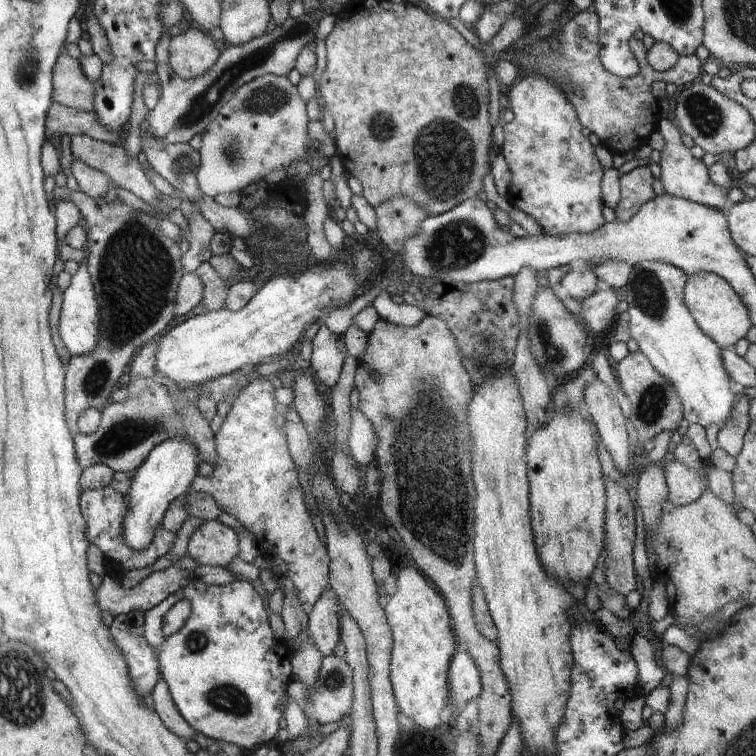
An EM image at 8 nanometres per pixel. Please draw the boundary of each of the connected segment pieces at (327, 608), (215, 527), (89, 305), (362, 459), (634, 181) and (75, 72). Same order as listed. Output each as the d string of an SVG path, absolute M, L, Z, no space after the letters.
M328 588L322 591L309 614L306 632L325 657L334 655L334 647L340 642L339 628L339 601L337 594Z
M218 520L204 521L190 536L187 554L198 565L227 568L239 556L237 532Z
M86 259L79 263L80 267L70 282L70 286L62 294L62 310L58 330L60 338L71 356L88 356L92 350L98 348L100 342L100 314L98 314L98 300L95 298L94 286L87 272Z
M351 410L348 446L351 456L358 465L363 467L375 460L377 437L373 425L360 411Z
M649 166L637 167L619 178L621 200L616 206L616 220L619 222L628 222L634 218L634 214L640 211L640 208L656 198L653 189L654 176Z
M61 54L53 69L53 103L90 112L95 108L94 82L90 82L80 68L80 62Z

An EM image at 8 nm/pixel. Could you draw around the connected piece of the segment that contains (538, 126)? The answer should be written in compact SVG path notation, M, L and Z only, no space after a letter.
M540 74L521 76L507 88L506 96L509 98L514 120L503 126L504 143L499 153L506 159L512 174L507 197L510 206L526 212L536 220L545 235L590 234L600 230L606 224L601 196L603 169L595 154L595 147L582 134L583 127L574 112L574 106L566 102L566 96L560 88L554 86L554 82L546 80Z

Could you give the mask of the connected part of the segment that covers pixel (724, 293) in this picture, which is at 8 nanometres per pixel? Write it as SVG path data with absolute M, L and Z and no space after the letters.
M696 273L688 275L683 300L696 321L696 324L719 344L719 347L734 346L738 340L746 338L748 330L753 325L748 314L747 306L733 286L721 276L714 273Z

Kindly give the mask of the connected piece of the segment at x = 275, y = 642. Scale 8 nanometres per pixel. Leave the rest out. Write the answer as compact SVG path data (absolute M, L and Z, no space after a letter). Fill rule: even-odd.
M193 576L186 587L170 594L151 610L144 611L143 619L145 640L154 648L160 676L168 686L176 709L196 733L248 750L256 744L260 746L276 741L276 733L280 730L279 720L282 718L280 706L294 678L291 656L295 647L288 646L283 638L273 632L271 623L275 619L249 581L238 579L224 586L208 585ZM180 600L188 600L192 612L179 632L165 636L164 616Z

